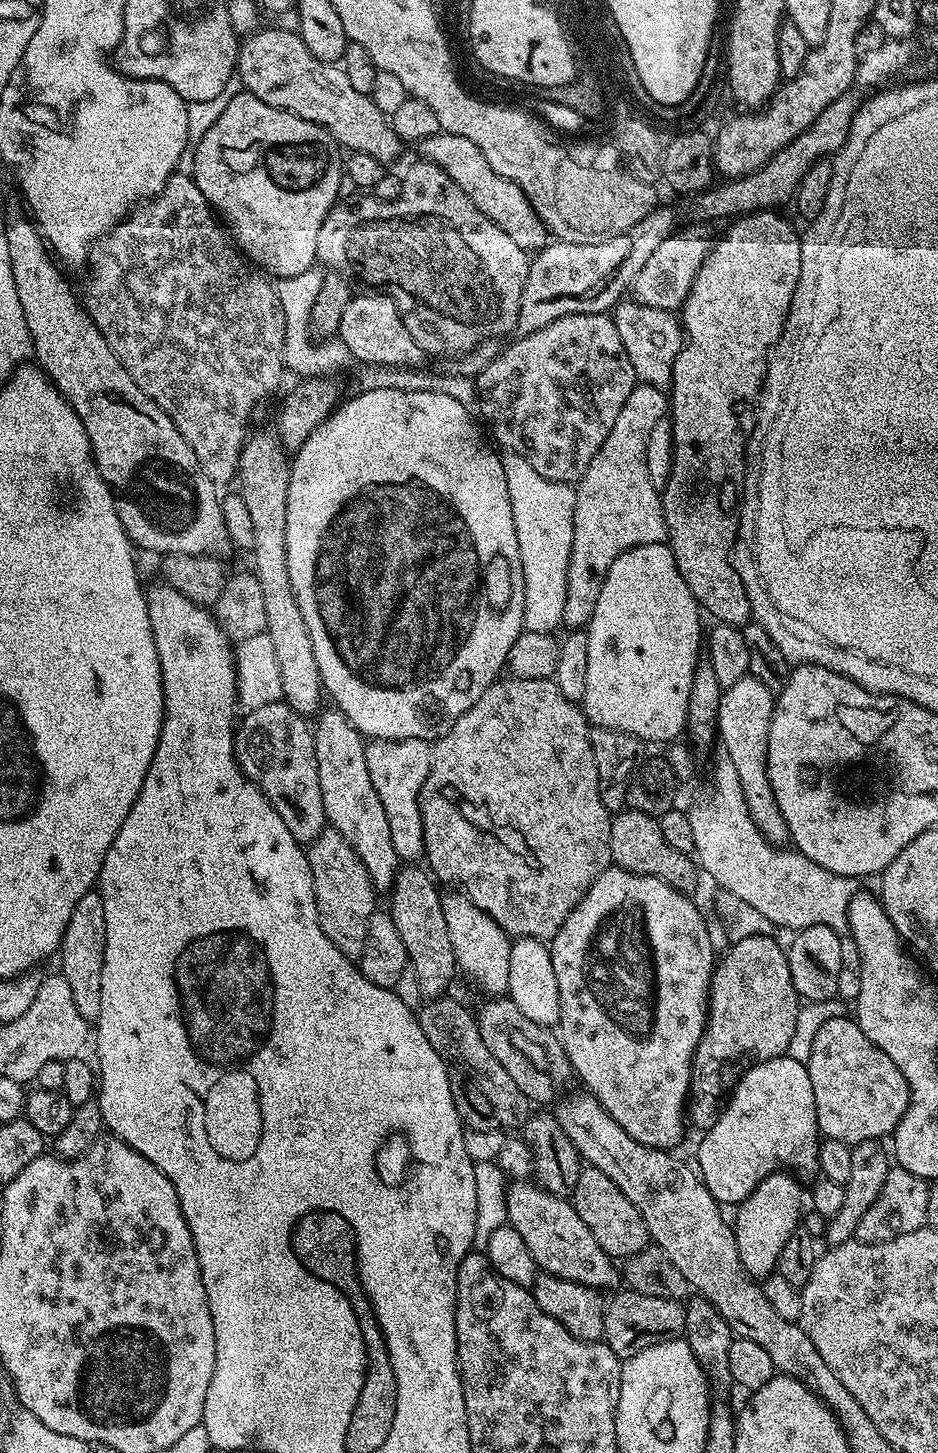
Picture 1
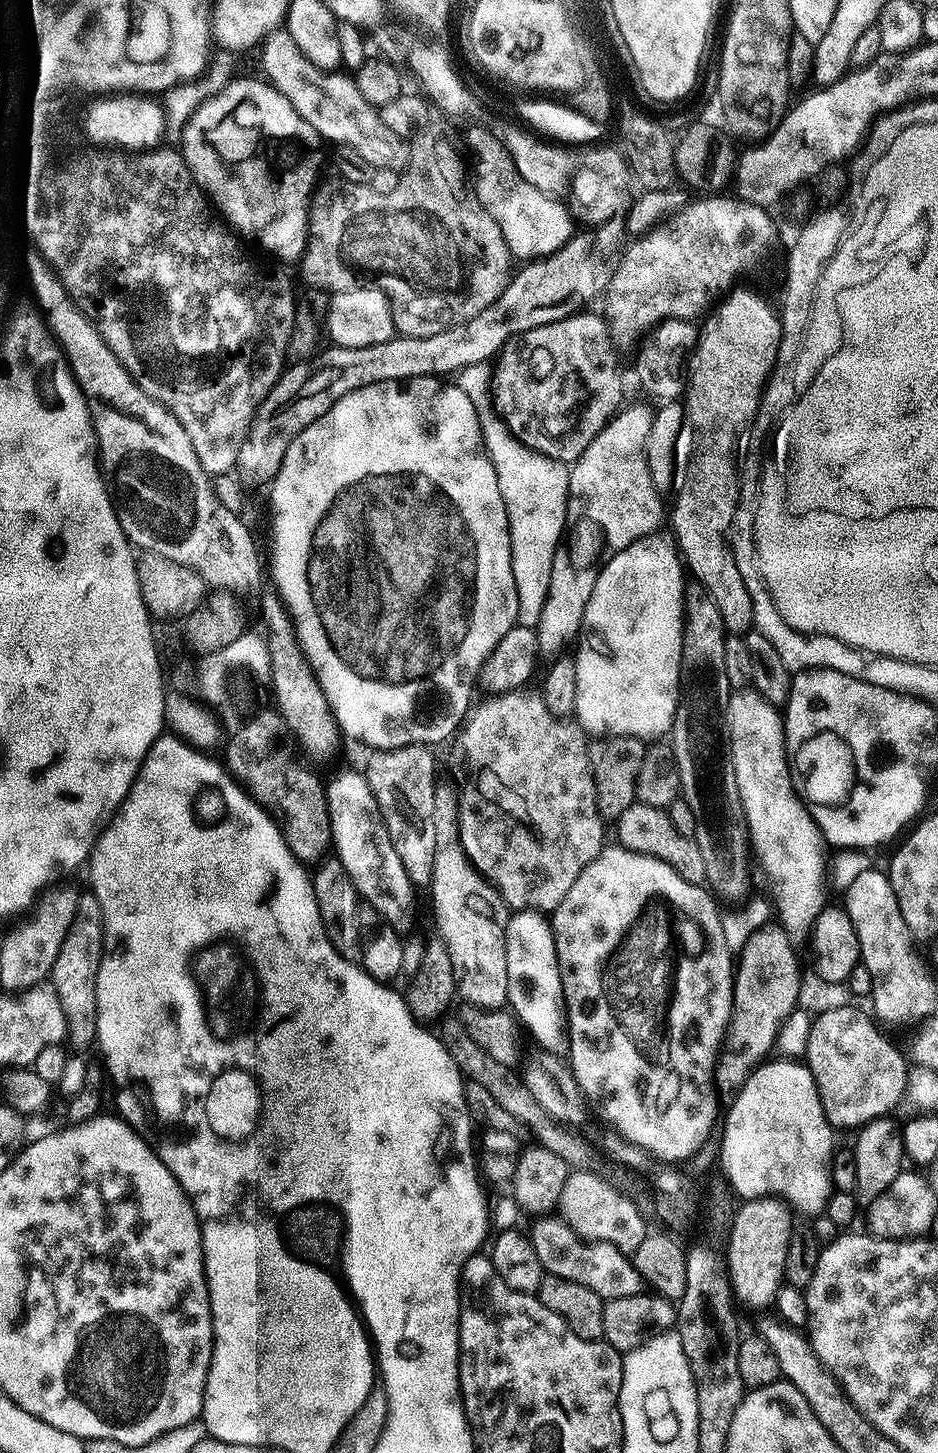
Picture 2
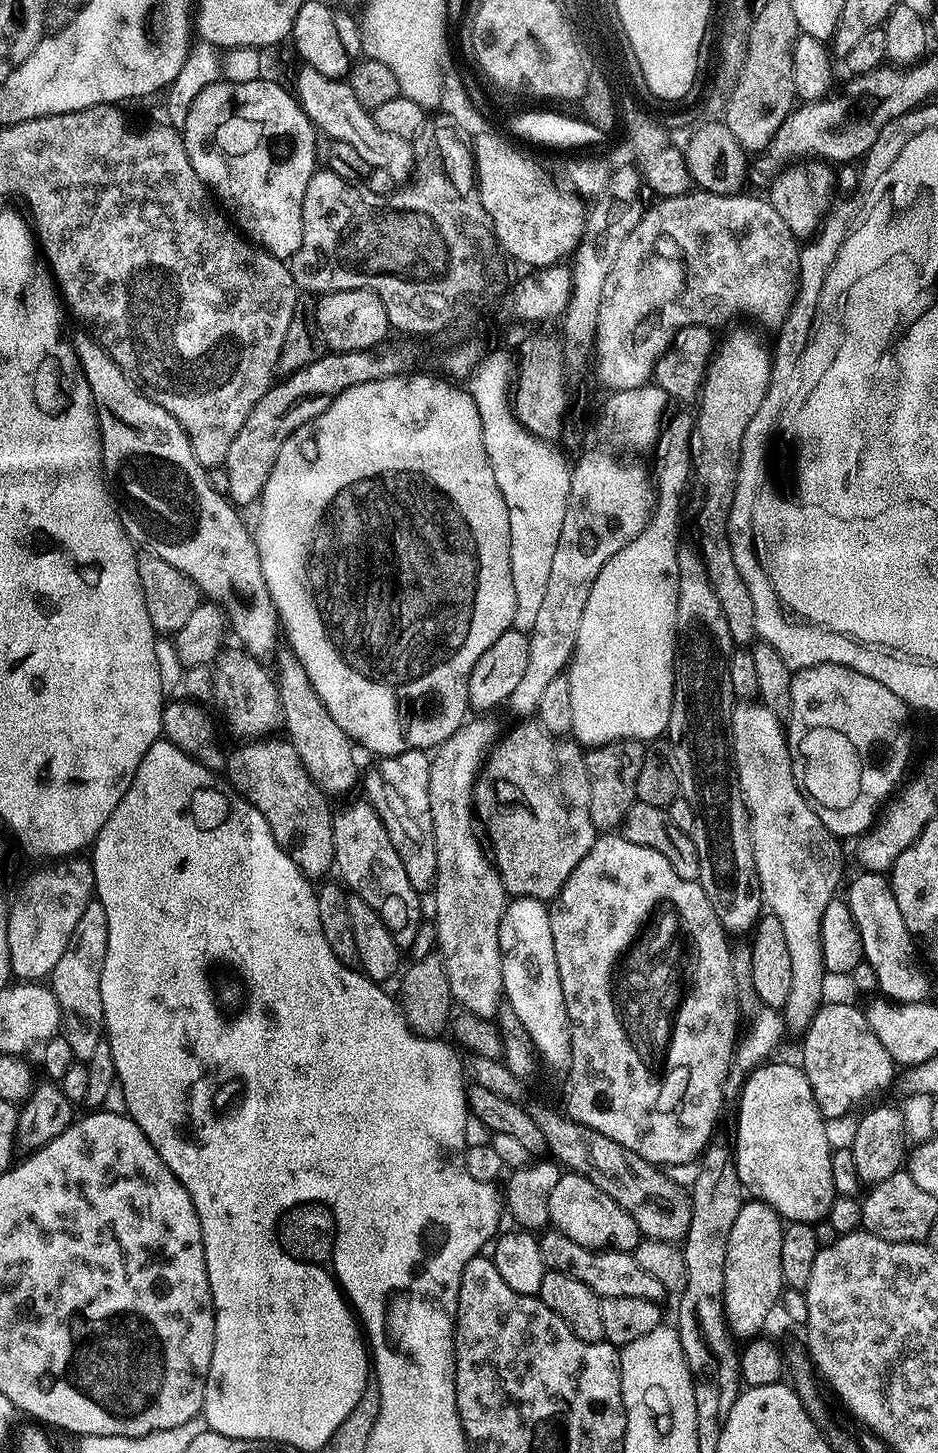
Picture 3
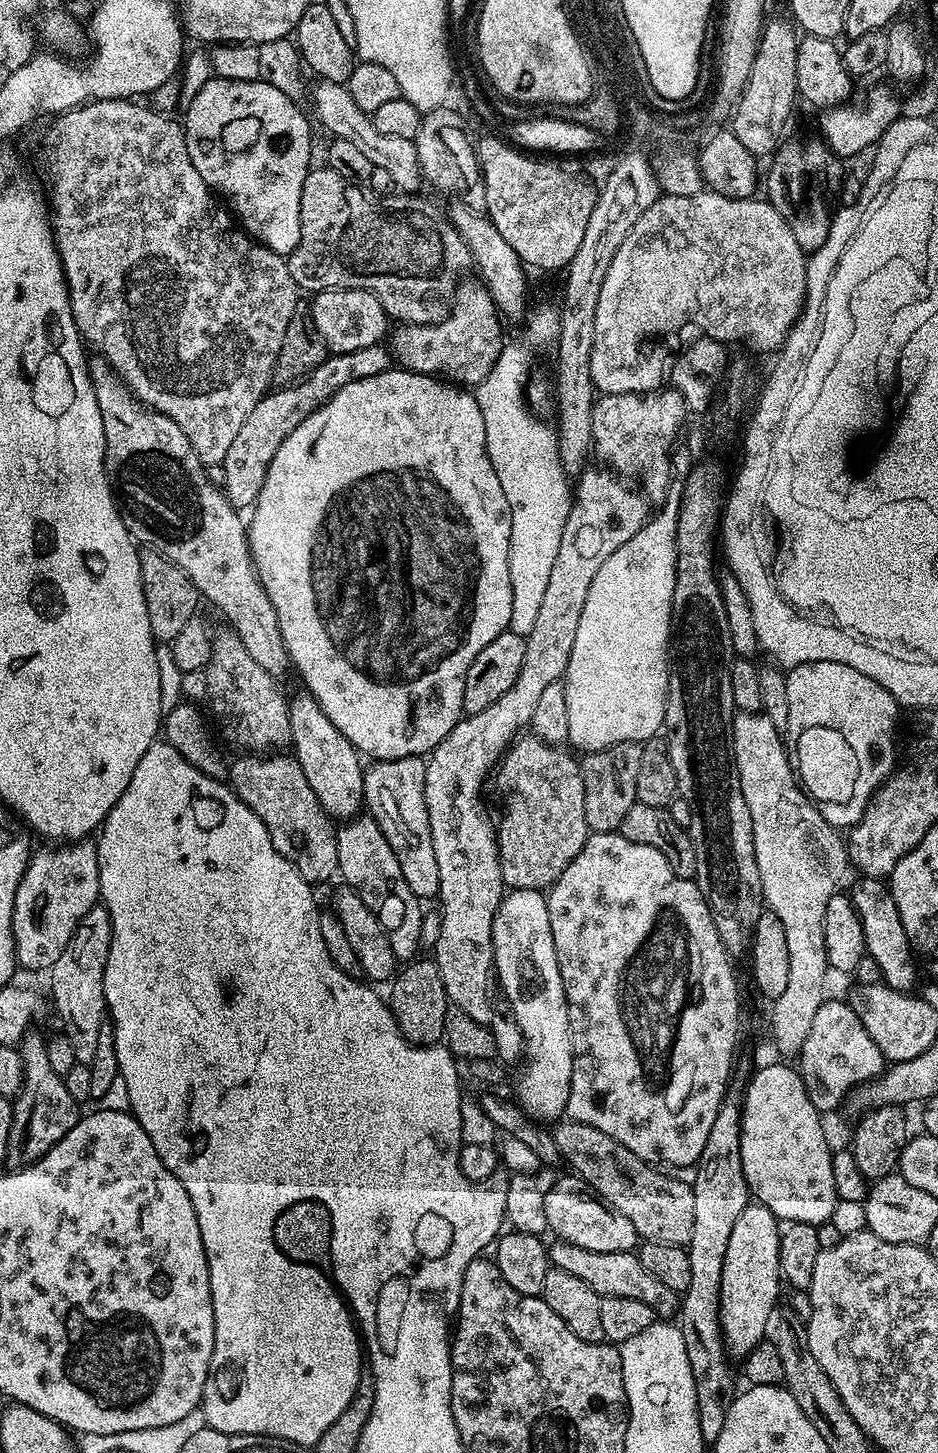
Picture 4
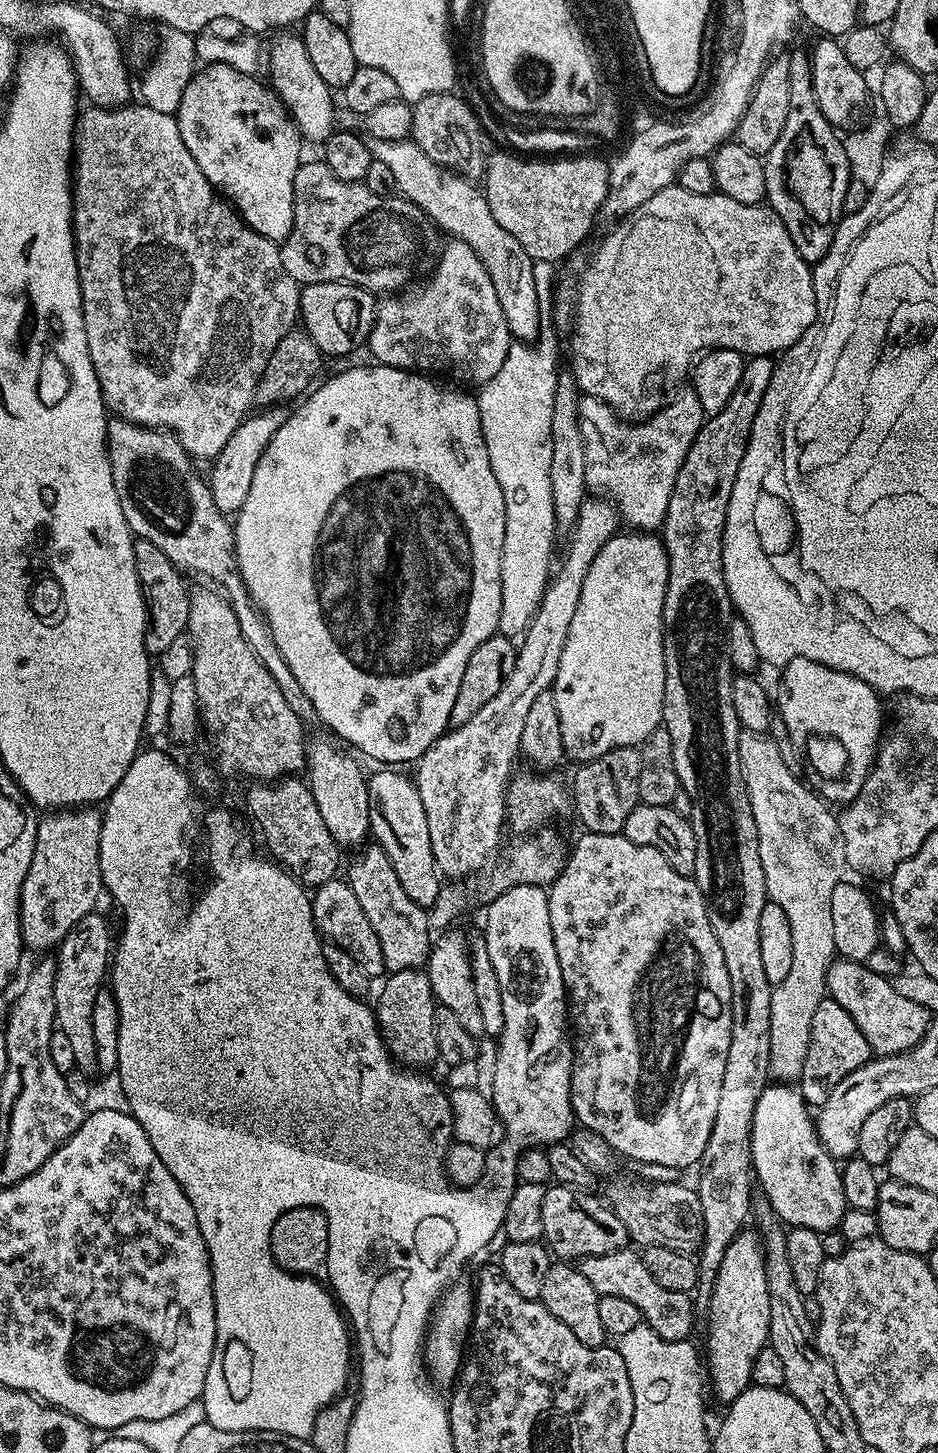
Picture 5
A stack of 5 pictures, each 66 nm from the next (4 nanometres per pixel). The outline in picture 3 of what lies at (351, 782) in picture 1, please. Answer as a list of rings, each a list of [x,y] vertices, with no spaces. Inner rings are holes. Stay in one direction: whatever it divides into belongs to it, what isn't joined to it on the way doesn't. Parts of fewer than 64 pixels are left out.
[[[361,802],[348,804],[341,812],[337,811],[332,817],[332,825],[335,867],[338,872],[340,868],[339,879],[346,885],[349,893],[360,896],[362,902],[366,902],[366,906],[376,909],[397,946],[408,950],[422,921],[422,896],[414,890],[414,886],[410,886],[410,878],[406,878],[402,858],[398,858],[398,850],[394,850],[394,842],[390,842],[390,834],[382,818],[378,818],[371,804]]]

